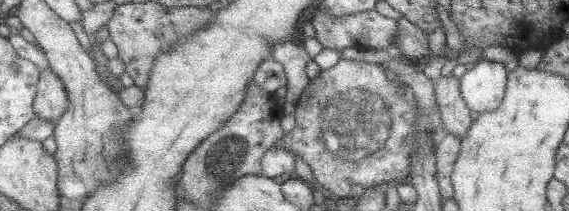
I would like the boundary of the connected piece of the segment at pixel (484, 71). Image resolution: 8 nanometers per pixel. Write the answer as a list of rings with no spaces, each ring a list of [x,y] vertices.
[[[478,60],[476,66],[466,71],[459,79],[460,97],[462,97],[466,108],[479,115],[488,112],[494,113],[494,110],[498,109],[502,103],[508,72],[501,63],[490,62],[490,60]]]

